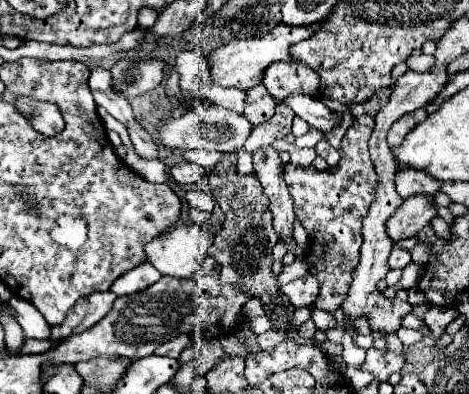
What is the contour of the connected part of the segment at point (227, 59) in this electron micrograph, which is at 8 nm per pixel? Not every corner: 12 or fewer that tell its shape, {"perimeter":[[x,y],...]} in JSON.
{"perimeter":[[278,24],[262,38],[232,40],[208,56],[218,86],[248,90],[264,66],[288,62],[288,48],[316,24]]}

